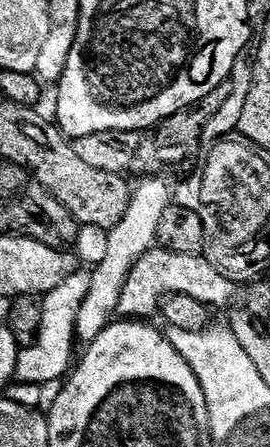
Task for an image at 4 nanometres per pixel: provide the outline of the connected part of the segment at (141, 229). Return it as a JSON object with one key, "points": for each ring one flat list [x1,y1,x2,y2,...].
{"points":[[161,175,151,176,154,176,151,180,142,180,138,185,136,183,133,185,130,201,120,222,114,228,109,229,107,236,110,237,106,240,106,253,103,254,98,269,93,269,90,289,76,318,74,330,79,341,89,342,96,339,107,324,111,323,112,317,117,313,122,287,132,266,144,253,155,247,156,226,160,226,160,214,164,214,164,210,171,207,172,192,170,196,169,186,158,177]]}

